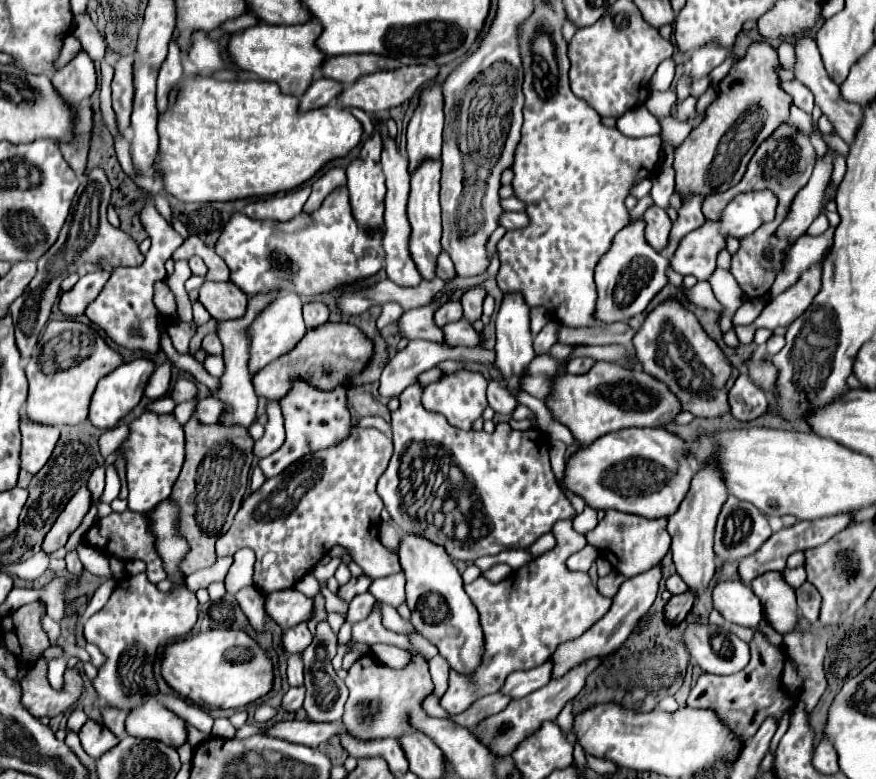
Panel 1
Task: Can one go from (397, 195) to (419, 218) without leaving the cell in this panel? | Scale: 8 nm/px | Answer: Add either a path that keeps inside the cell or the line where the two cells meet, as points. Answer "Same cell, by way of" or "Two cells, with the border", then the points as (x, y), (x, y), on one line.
Two cells, with the border (411, 175), (407, 203), (407, 217), (410, 229), (408, 252), (423, 279)

